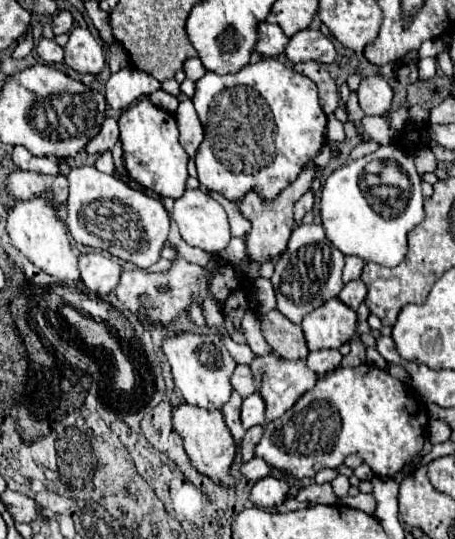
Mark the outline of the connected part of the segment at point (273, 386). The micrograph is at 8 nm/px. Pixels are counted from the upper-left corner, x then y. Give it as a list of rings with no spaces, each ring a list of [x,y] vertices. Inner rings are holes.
[[[277,355],[255,357],[249,367],[263,381],[259,393],[267,405],[267,421],[279,419],[317,381],[317,375],[303,361],[287,361]]]

